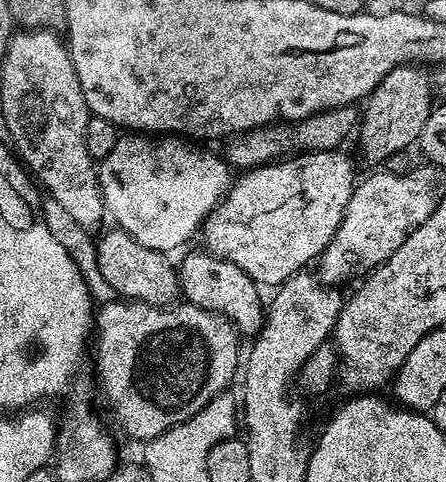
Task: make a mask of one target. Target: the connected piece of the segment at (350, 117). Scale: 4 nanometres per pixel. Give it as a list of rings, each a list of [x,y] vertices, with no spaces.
[[[342,107],[340,109],[327,109],[324,113],[315,113],[311,117],[305,117],[296,123],[274,123],[266,125],[264,129],[252,129],[250,133],[240,134],[228,142],[229,145],[223,152],[223,157],[230,166],[236,167],[238,170],[248,171],[258,165],[267,165],[278,159],[284,158],[286,155],[296,154],[298,151],[316,151],[319,149],[337,149],[340,141],[349,133],[349,128],[354,128],[355,122],[358,120],[359,113],[356,108]]]

